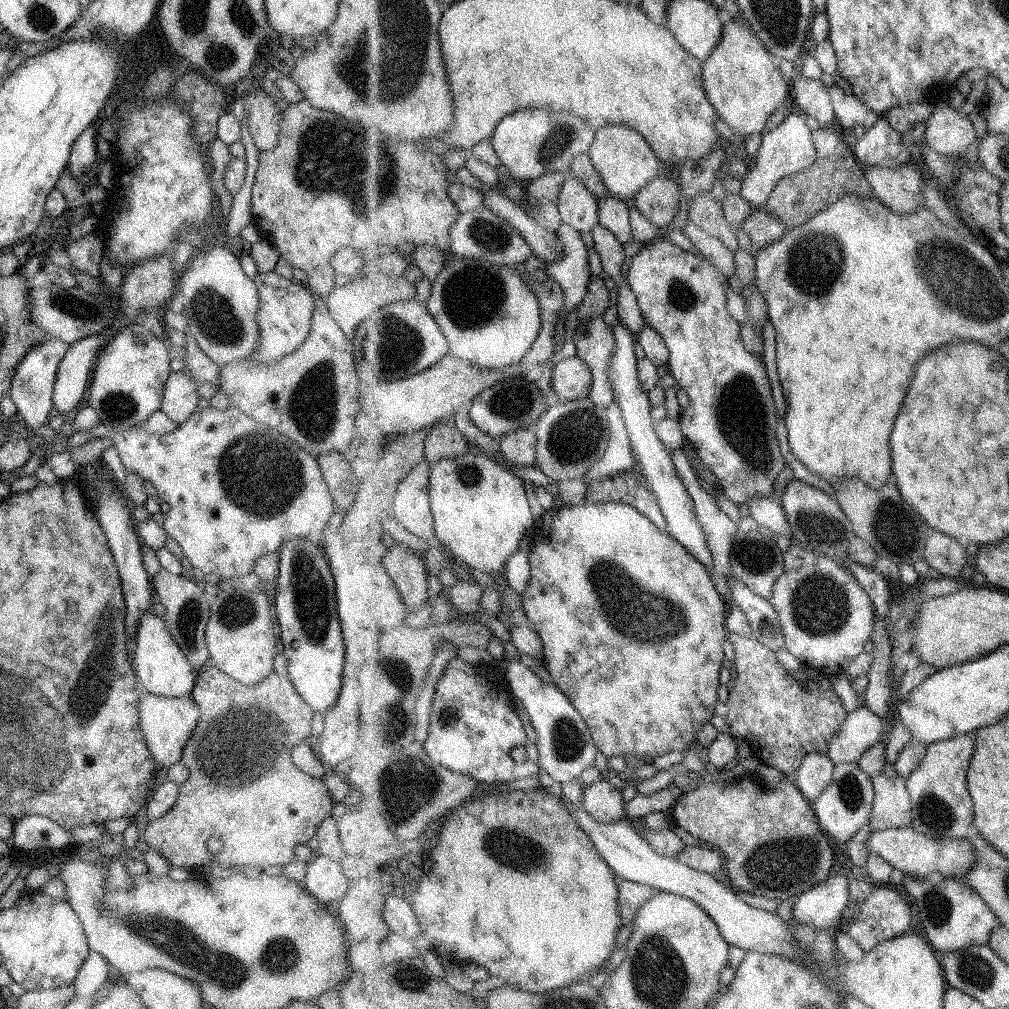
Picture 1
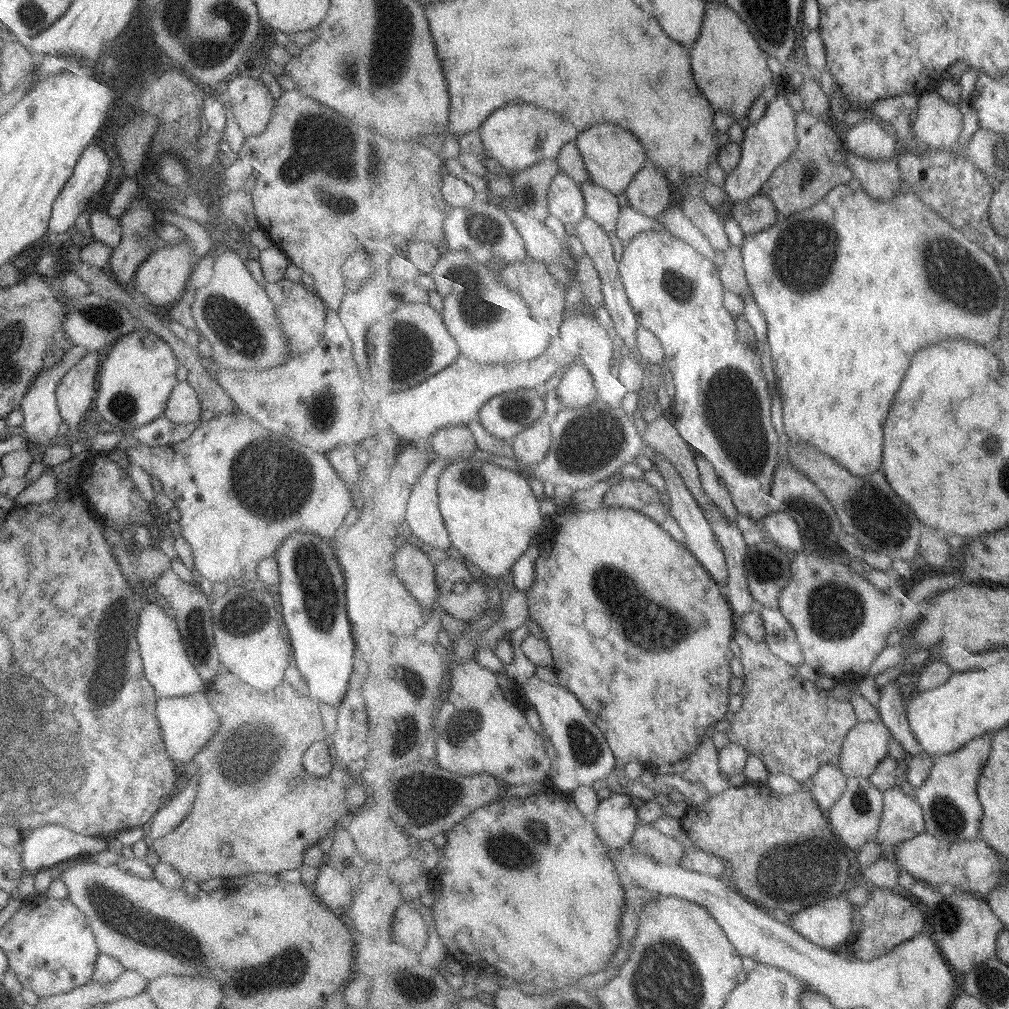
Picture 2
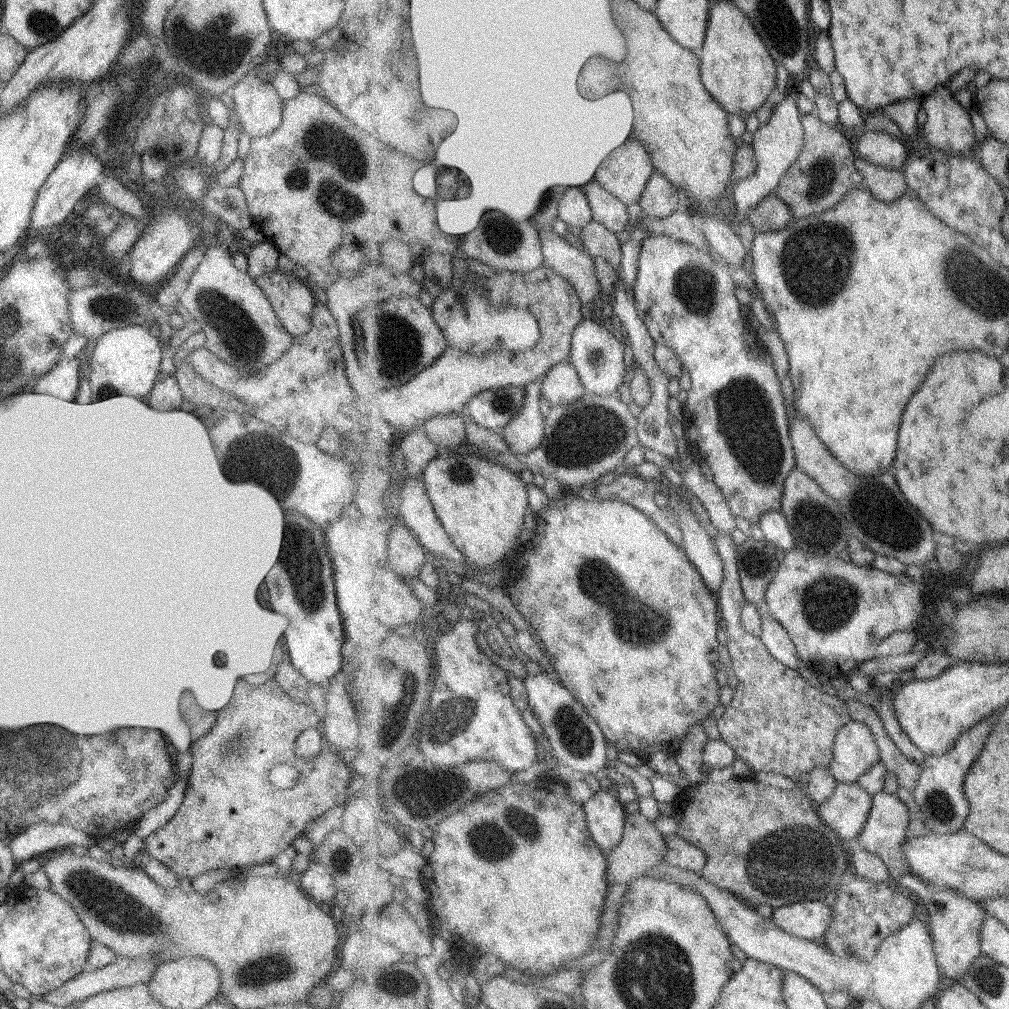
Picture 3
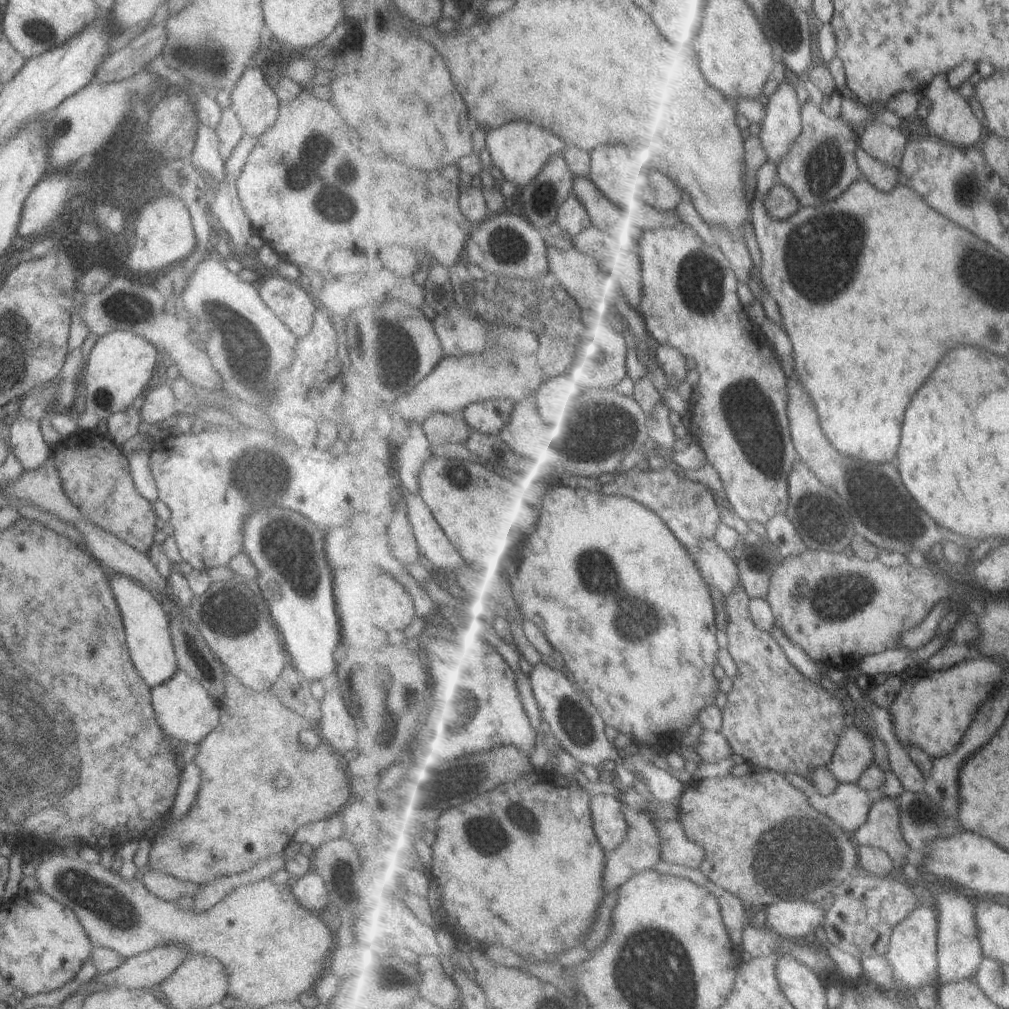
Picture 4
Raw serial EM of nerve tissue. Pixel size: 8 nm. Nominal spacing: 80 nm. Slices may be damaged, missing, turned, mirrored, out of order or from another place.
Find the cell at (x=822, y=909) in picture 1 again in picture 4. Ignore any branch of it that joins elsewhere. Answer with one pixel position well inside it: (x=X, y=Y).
(x=793, y=920)

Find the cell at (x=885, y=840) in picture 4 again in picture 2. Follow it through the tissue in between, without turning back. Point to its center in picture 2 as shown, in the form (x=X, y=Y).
(x=904, y=819)

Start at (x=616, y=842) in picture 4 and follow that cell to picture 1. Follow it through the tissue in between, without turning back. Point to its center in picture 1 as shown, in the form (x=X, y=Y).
(x=603, y=802)

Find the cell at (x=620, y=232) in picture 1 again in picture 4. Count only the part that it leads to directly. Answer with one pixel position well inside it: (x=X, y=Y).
(x=604, y=213)

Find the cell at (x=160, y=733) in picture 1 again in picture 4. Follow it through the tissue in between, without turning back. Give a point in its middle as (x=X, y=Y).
(x=184, y=710)

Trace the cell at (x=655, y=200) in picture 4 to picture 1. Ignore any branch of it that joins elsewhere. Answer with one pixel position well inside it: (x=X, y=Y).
(x=660, y=202)

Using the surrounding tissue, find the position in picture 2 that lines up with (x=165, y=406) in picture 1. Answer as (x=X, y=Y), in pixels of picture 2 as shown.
(x=176, y=413)

